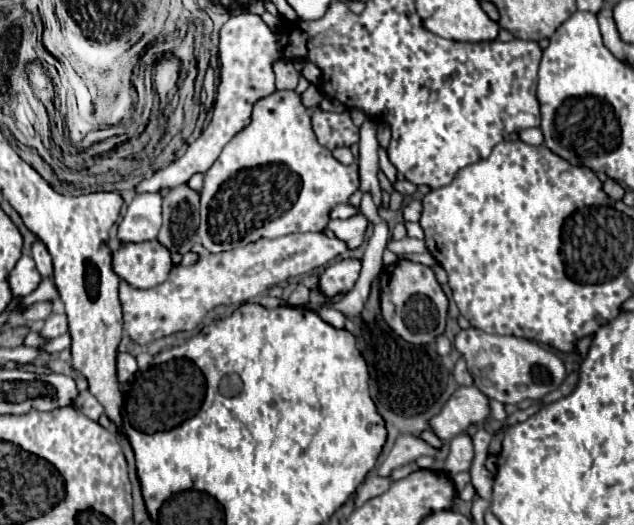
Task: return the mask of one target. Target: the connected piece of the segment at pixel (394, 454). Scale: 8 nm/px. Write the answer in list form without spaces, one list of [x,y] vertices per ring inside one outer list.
[[[399,435],[397,441],[393,443],[393,449],[389,451],[387,459],[379,467],[379,475],[389,475],[393,469],[399,469],[411,461],[417,461],[423,455],[431,455],[439,461],[445,459],[445,449],[435,451],[429,443],[415,435]]]

